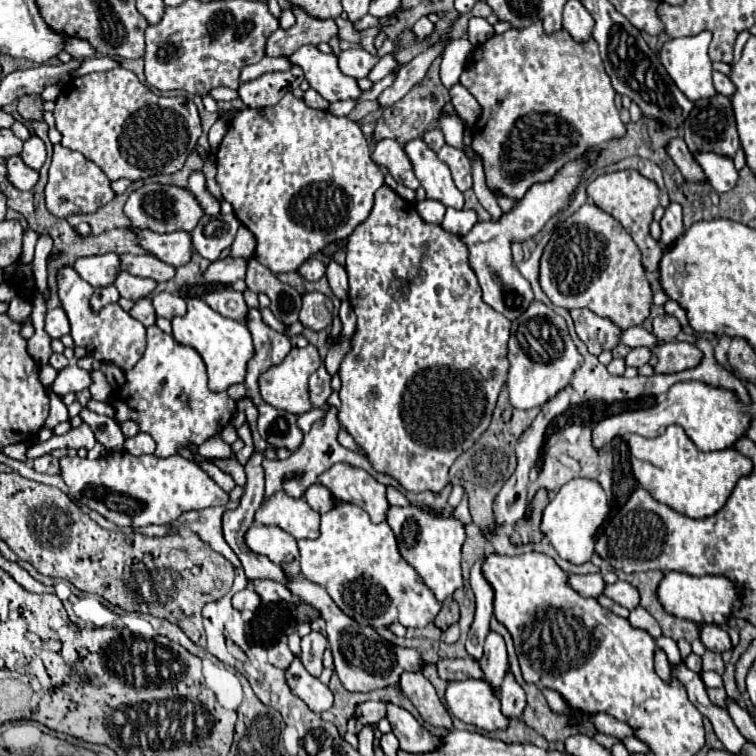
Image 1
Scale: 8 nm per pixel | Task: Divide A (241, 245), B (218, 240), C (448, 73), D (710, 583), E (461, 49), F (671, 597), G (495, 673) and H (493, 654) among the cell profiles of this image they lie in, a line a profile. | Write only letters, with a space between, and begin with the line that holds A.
A
B
C E
D F
G H

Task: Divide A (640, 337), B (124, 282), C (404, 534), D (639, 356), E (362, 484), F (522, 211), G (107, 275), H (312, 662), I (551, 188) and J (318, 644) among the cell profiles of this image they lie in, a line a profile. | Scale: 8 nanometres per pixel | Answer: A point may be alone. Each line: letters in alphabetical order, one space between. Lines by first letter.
A
B
C
D
E
F I
G
H J

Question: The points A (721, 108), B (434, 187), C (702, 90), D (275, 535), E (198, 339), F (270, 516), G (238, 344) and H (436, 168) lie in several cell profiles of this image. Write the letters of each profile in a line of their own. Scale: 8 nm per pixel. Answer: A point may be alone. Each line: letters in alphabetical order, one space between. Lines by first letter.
A
B H
C
D
E G
F

